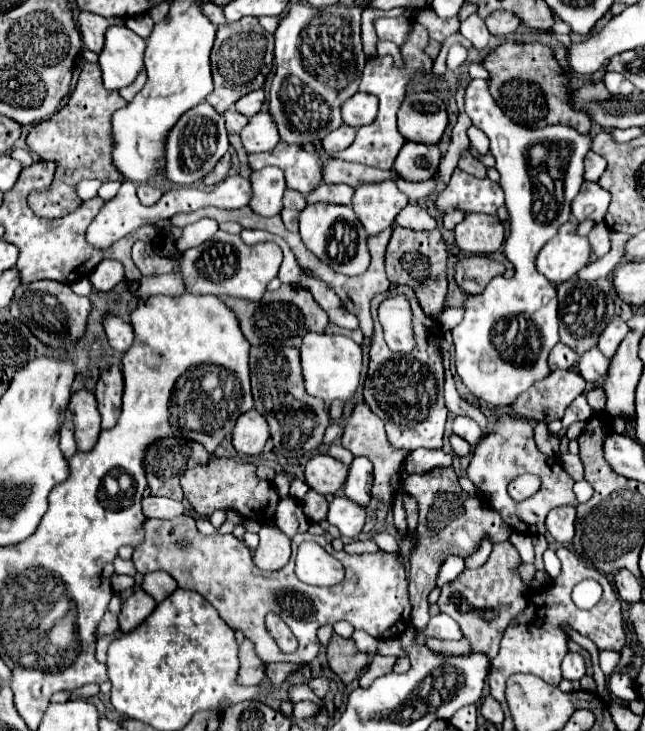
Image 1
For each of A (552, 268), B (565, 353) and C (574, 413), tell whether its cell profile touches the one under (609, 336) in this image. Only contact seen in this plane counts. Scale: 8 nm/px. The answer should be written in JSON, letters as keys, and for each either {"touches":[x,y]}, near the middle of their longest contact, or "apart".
{"A":"apart","B":"apart","C":"apart"}

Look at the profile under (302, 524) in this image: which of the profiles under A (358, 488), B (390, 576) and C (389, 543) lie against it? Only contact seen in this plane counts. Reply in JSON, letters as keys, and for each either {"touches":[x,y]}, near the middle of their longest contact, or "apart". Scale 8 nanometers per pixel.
{"A":"apart","B":{"touches":[298,533]},"C":"apart"}

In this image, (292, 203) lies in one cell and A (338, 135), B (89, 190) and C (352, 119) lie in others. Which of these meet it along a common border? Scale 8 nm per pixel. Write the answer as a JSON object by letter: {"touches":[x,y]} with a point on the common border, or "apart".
{"A":"apart","B":"apart","C":"apart"}

